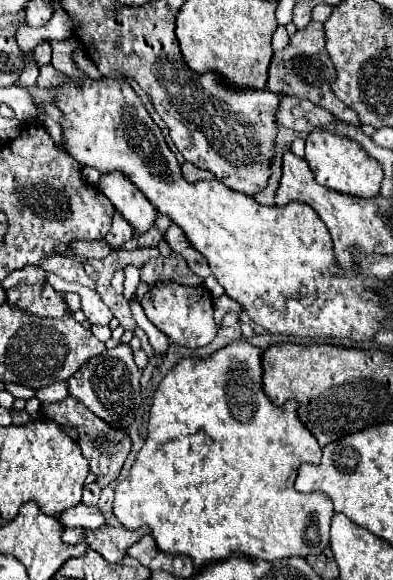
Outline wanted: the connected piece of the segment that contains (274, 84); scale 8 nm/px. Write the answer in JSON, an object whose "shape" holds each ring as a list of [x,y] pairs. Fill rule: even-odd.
{"shape":[[[311,22],[307,28],[297,30],[297,34],[291,36],[291,42],[289,42],[287,48],[273,54],[271,66],[269,66],[267,88],[271,92],[285,92],[289,96],[297,96],[297,98],[303,98],[303,100],[311,100],[313,104],[321,104],[321,108],[325,108],[333,116],[341,118],[343,122],[347,122],[351,126],[361,126],[361,122],[357,118],[357,112],[349,110],[333,94],[331,84],[333,84],[335,78],[337,78],[337,72],[335,72],[335,66],[331,62],[331,56],[327,54],[327,48],[325,48],[323,24],[321,22]]]}

